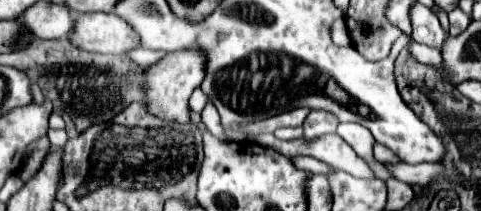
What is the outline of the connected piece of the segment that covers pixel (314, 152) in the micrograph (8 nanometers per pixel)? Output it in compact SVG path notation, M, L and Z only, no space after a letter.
M258 135L254 139L256 139L256 143L260 143L264 147L272 147L278 153L282 151L282 155L286 155L286 157L310 155L310 157L316 157L316 159L332 165L334 169L342 169L354 177L372 177L374 179L374 173L366 165L366 161L360 159L354 153L354 149L338 135L322 135L310 143L306 143L304 137L292 139L292 141L280 141L274 135Z

